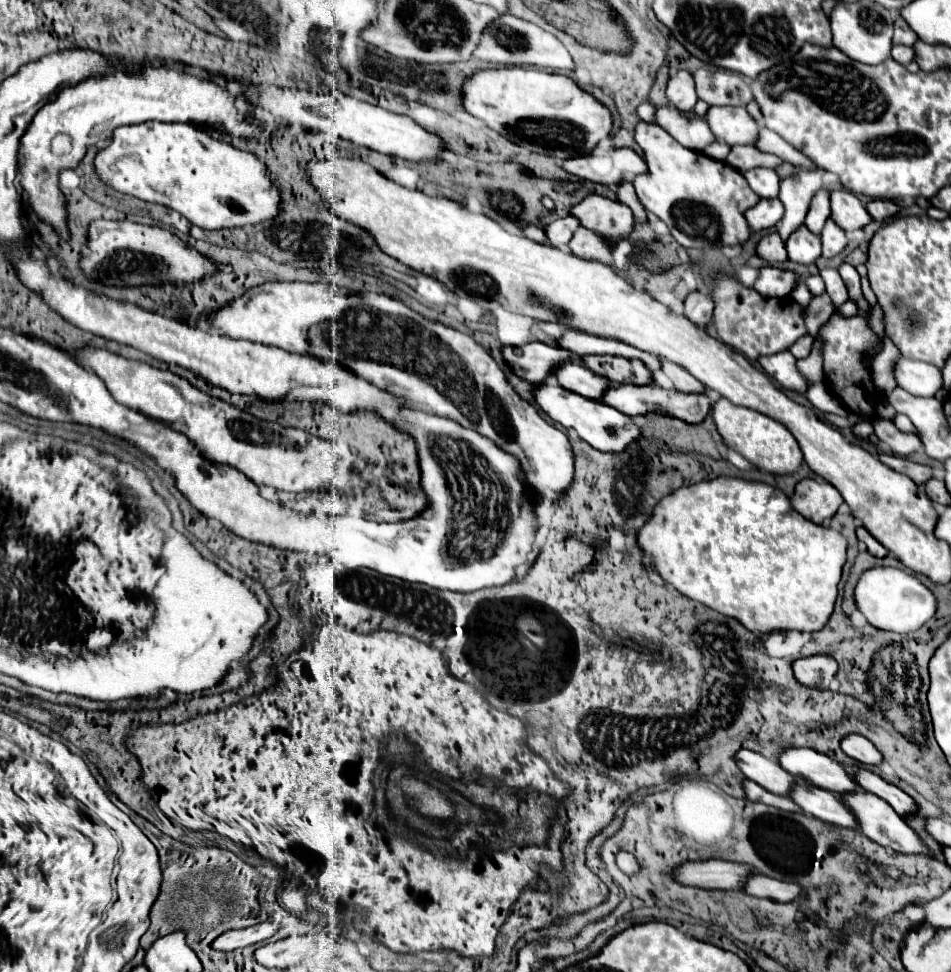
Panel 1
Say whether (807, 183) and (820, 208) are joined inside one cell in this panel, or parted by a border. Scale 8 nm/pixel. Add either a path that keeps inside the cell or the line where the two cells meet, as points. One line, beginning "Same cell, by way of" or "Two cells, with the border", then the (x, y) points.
Two cells, with the border (804, 225), (812, 198), (823, 189)

